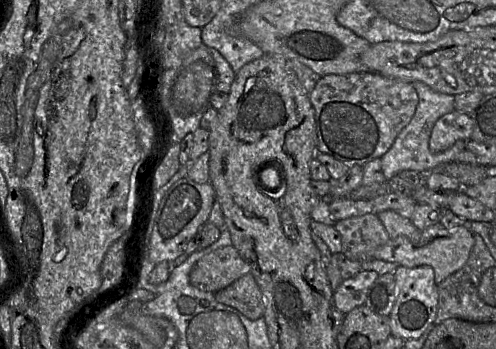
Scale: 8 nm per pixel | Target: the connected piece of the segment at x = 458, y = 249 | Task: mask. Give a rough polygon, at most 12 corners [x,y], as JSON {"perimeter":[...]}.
{"perimeter":[[466,224],[422,230],[416,245],[390,239],[373,259],[430,266],[438,285],[464,266],[474,234]]}

